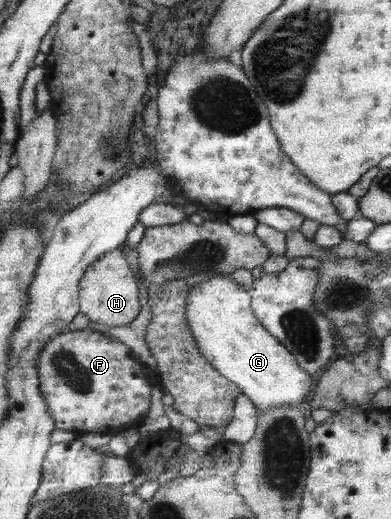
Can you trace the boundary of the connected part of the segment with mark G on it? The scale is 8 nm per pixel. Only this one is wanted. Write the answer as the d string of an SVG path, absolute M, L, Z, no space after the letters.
M216 276L213 278L209 278L206 281L200 282L196 286L192 286L189 296L187 297L187 318L188 318L188 321L190 321L191 330L192 330L192 333L194 333L195 340L198 341L199 349L202 350L204 357L206 357L207 360L211 362L212 365L214 365L215 368L219 370L220 373L223 373L224 377L227 377L230 381L233 381L234 383L236 383L236 385L239 385L243 389L243 393L246 394L257 405L260 411L268 408L278 408L280 406L285 406L286 404L291 406L298 406L300 405L300 403L302 403L302 401L306 401L306 399L308 399L308 395L312 395L312 394L315 395L315 389L317 388L317 384L316 384L316 387L314 388L314 383L312 383L312 375L310 373L307 373L306 369L302 369L300 367L299 362L296 361L296 358L294 357L294 355L292 355L291 350L288 349L287 346L284 345L283 342L280 341L279 338L275 336L275 334L270 333L264 327L264 324L259 320L259 317L256 317L255 310L252 309L252 304L253 304L252 300L253 300L252 292L250 290L242 289L242 287L240 287L240 285L238 285L238 283L236 283L236 281L234 281L234 279L232 279L232 277L229 277L229 276L226 276L226 277Z

